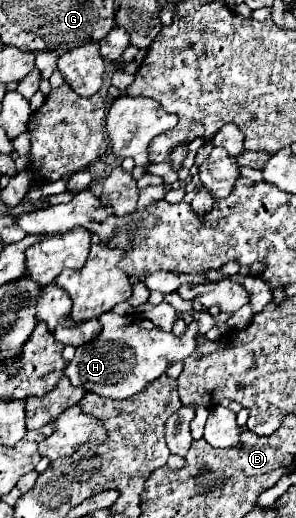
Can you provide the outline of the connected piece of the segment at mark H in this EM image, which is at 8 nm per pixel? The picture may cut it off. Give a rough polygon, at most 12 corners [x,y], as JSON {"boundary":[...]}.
{"boundary":[[139,315],[99,317],[65,367],[75,387],[127,399],[195,351]]}

